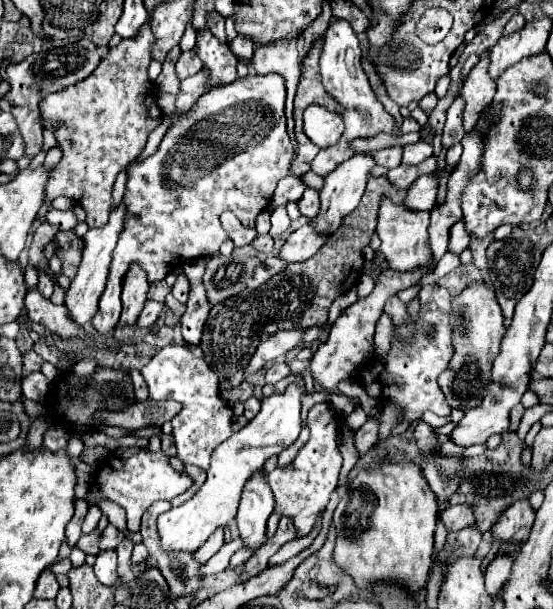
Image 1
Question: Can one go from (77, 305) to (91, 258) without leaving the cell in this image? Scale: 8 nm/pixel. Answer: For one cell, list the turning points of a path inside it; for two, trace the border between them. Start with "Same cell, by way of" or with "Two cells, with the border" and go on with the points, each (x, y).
Same cell, by way of (80, 304), (97, 276)

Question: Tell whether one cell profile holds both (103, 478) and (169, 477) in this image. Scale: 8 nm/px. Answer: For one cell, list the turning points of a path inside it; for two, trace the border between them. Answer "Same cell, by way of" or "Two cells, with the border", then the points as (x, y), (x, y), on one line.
Same cell, by way of (146, 493)

